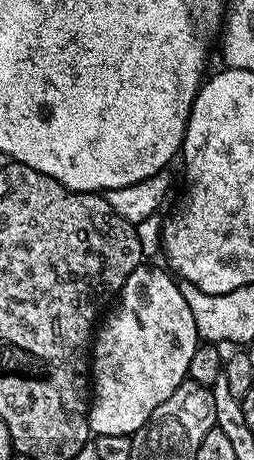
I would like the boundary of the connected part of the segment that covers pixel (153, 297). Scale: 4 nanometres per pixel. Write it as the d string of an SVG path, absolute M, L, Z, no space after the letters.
M141 264L125 280L117 298L119 307L107 318L107 323L98 327L93 338L93 353L89 358L89 374L93 379L93 397L89 402L87 419L92 435L133 436L149 420L149 416L177 388L188 381L187 369L193 352L201 344L197 328L194 326L193 312L179 291L179 282L166 269Z

